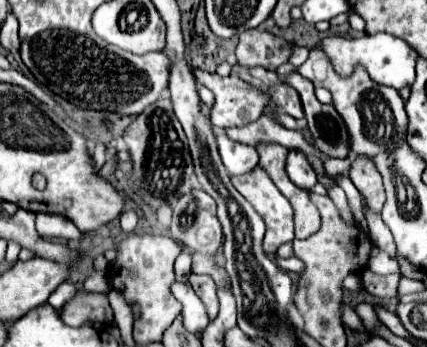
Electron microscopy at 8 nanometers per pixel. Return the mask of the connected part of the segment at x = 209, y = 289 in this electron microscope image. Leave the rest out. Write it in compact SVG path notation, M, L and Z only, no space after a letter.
M190 274L190 280L188 282L192 284L194 292L204 302L204 306L208 310L208 316L210 318L216 318L216 314L218 314L218 296L216 296L216 284L214 284L214 280L210 276Z

